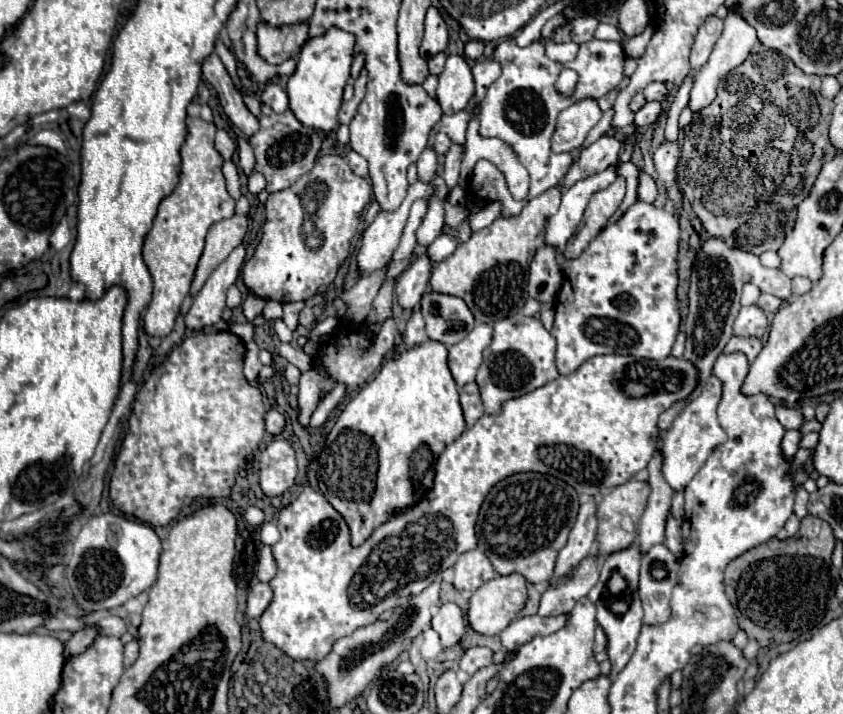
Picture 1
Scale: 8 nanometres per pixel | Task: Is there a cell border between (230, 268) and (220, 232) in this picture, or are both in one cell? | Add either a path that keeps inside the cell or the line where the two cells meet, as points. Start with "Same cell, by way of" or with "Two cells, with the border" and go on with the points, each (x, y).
Two cells, with the border (195, 295), (200, 292), (210, 274), (224, 262), (232, 253), (232, 250), (243, 243)

